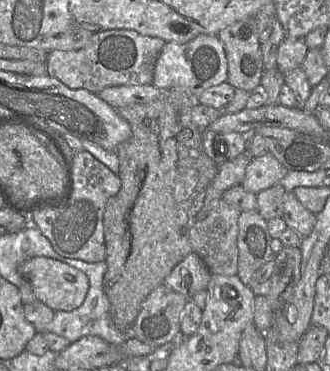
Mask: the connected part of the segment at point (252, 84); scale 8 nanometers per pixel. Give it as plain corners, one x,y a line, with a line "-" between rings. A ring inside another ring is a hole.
255,17
237,21
221,30
217,36
226,52
227,82
235,89
250,93
260,89
264,65

